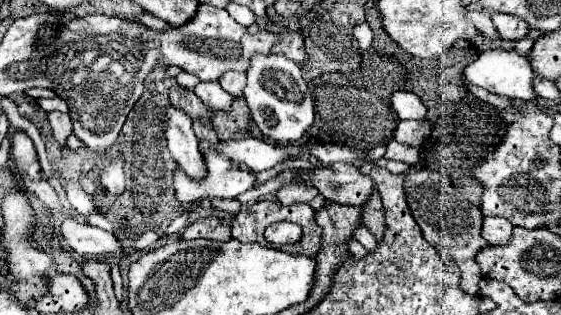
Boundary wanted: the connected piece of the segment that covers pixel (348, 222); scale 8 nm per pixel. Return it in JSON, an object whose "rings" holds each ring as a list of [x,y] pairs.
{"rings":[[[329,203],[321,211],[317,211],[315,219],[323,229],[323,235],[321,235],[321,249],[317,253],[319,287],[311,289],[311,293],[325,297],[331,287],[331,279],[351,257],[347,241],[353,239],[353,231],[361,227],[361,209]]]}

